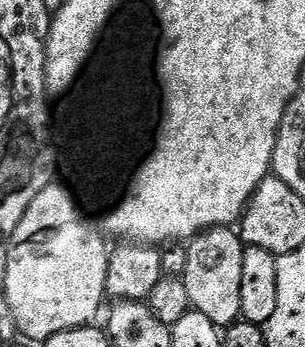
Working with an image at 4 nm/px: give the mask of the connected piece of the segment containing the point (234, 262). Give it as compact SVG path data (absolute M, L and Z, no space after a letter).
M230 227L207 229L193 238L185 251L186 266L181 278L184 287L188 287L191 310L216 326L234 325L242 315L240 275L244 275L244 246L241 236Z

